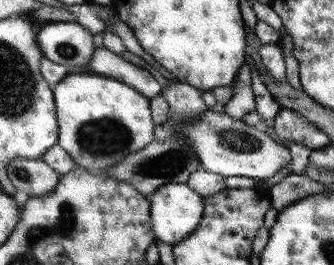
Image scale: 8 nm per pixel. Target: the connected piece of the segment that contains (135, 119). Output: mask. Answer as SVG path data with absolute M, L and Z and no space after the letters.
M69 72L54 90L60 130L58 144L72 156L77 165L93 173L99 173L105 167L113 166L122 158L145 149L153 143L155 124L153 124L154 120L151 120L151 99L142 95L136 87L129 86L120 79L107 78L91 72L85 74Z

